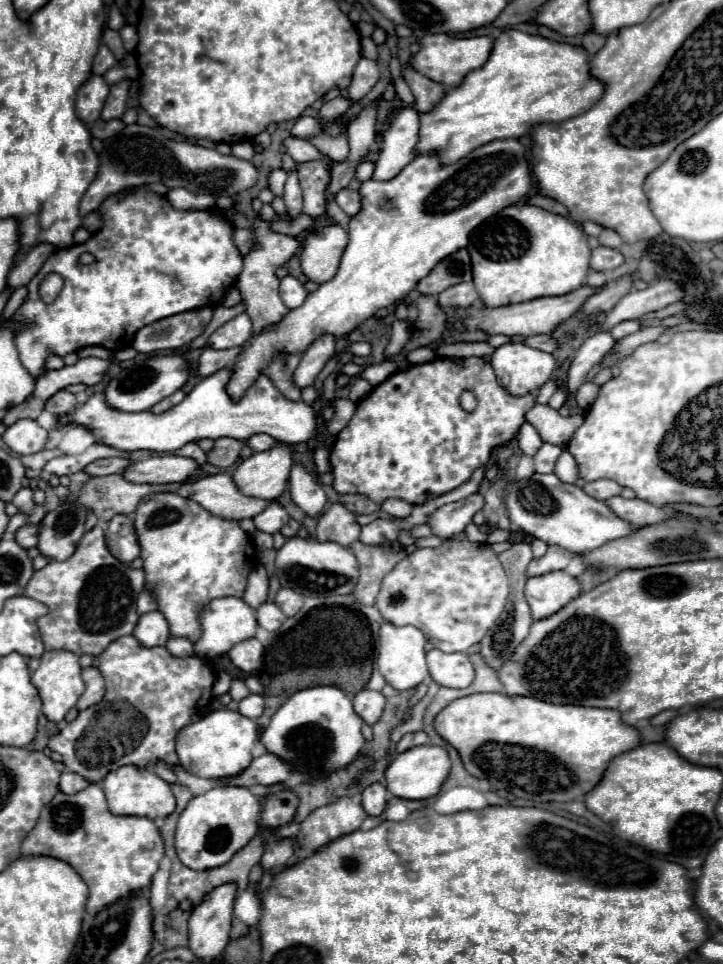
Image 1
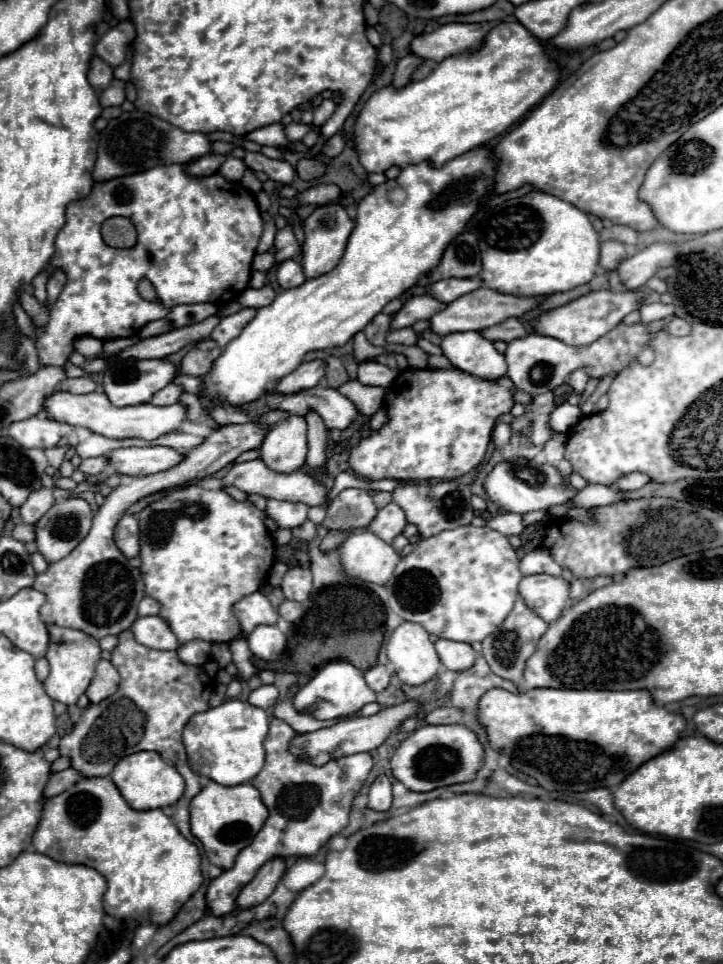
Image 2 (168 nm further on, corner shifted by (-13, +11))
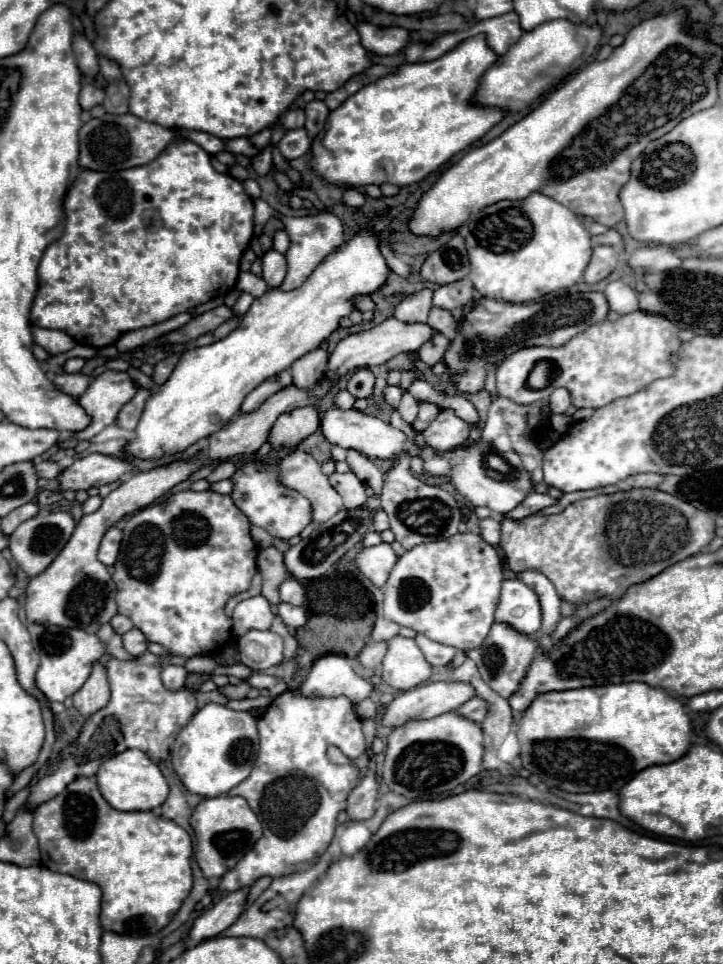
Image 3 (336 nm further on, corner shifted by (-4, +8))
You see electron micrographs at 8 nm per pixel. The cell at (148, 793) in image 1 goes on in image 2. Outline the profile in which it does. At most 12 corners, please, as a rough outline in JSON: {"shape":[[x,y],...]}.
{"shape":[[157,752],[121,758],[111,772],[135,810],[171,806],[185,788]]}

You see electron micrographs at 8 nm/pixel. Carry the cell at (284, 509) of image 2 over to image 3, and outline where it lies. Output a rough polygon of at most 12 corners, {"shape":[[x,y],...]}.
{"shape":[[278,461],[232,475],[232,499],[252,525],[292,539],[312,521],[310,503],[280,487]]}

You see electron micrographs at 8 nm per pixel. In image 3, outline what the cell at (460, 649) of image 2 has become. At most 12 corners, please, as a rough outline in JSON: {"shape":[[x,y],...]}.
{"shape":[[424,635],[416,643],[434,667],[450,665],[454,647],[436,643]]}

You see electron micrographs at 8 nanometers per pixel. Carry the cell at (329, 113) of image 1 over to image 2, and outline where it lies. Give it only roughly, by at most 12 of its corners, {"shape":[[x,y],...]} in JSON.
{"shape":[[323,102],[313,110],[315,128],[333,114],[335,102]]}

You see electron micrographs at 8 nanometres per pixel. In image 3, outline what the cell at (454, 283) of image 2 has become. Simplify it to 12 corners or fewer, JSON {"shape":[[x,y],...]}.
{"shape":[[432,289],[400,301],[400,321],[426,321],[432,309]]}

